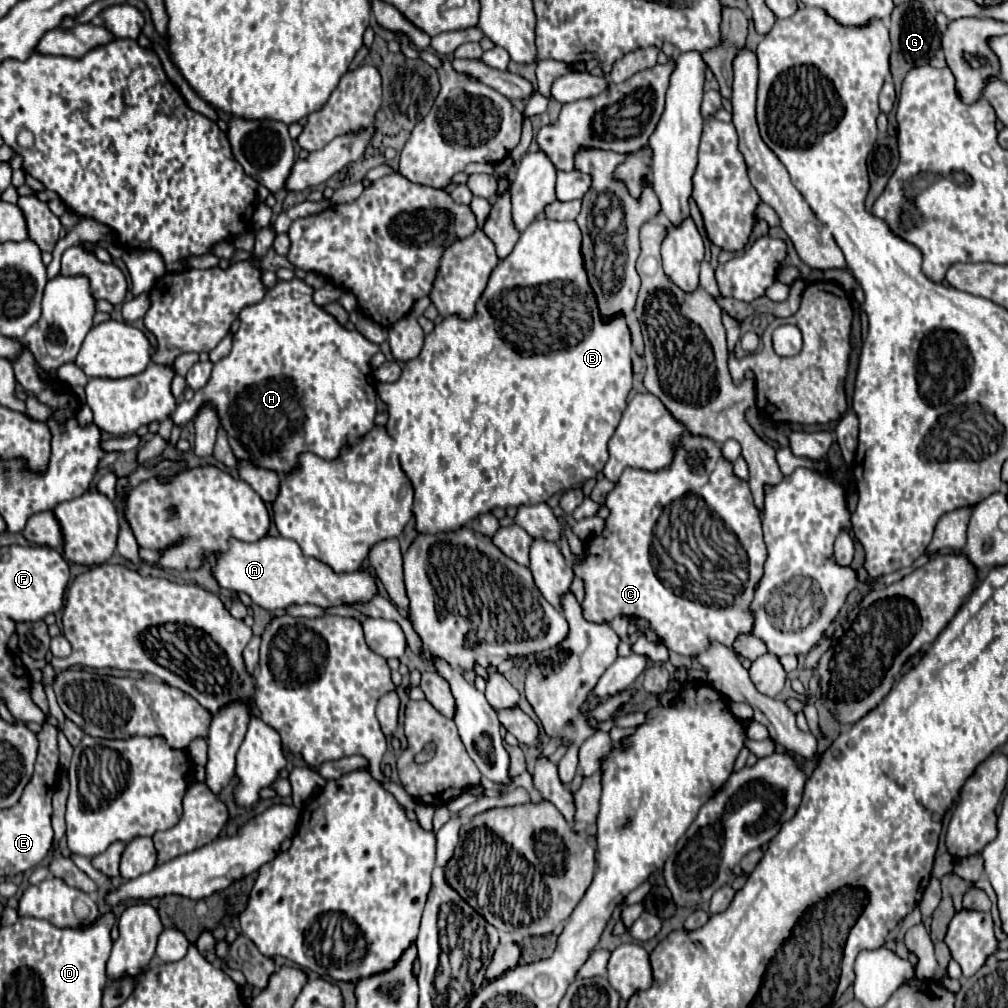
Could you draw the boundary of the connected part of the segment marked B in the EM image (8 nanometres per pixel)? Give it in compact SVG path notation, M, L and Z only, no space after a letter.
M542 218L542 220L534 220L520 236L516 248L512 250L512 254L502 260L492 276L490 276L490 282L484 290L484 294L480 296L480 300L476 302L476 314L474 318L470 320L460 320L456 316L448 316L444 318L436 328L434 332L426 334L424 338L424 348L422 352L414 358L414 360L408 360L404 370L402 370L402 376L398 382L394 384L378 384L378 396L382 398L382 402L386 404L386 410L388 410L388 422L386 422L386 432L396 440L398 448L400 448L400 466L402 470L406 472L408 480L412 482L412 488L414 488L414 504L412 504L412 514L414 514L414 528L420 532L420 534L438 534L438 532L458 532L458 528L466 526L470 520L474 520L476 516L480 514L488 514L492 512L494 508L510 508L510 506L532 506L532 504L540 504L540 502L548 502L554 494L558 492L566 492L574 486L580 486L584 484L586 480L594 478L606 464L608 460L608 440L610 436L614 434L614 428L618 426L618 420L626 408L626 398L628 398L628 392L632 388L632 338L630 338L630 330L626 326L626 320L620 316L620 318L614 318L612 322L604 324L600 320L600 314L598 314L598 308L596 308L596 298L594 298L594 292L588 284L588 278L586 278L586 270L584 270L584 264L582 264L582 252L580 252L580 244L582 244L582 234L580 234L580 228L576 222L554 222L554 220L548 220L548 218Z

